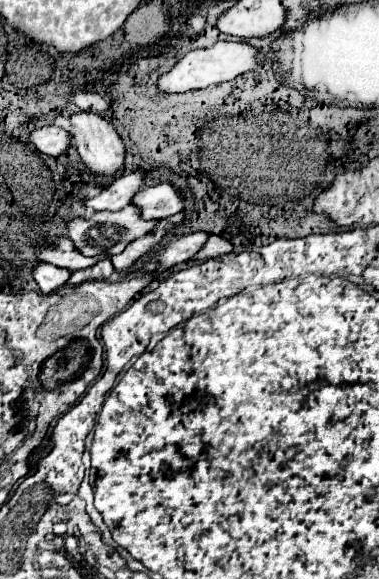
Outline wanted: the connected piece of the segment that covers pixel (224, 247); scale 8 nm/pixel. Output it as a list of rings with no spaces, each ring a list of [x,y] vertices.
[[[209,235],[209,239],[205,241],[205,245],[199,249],[199,253],[193,259],[213,259],[213,257],[223,257],[227,253],[231,253],[233,245],[229,239],[219,237],[219,235]]]

